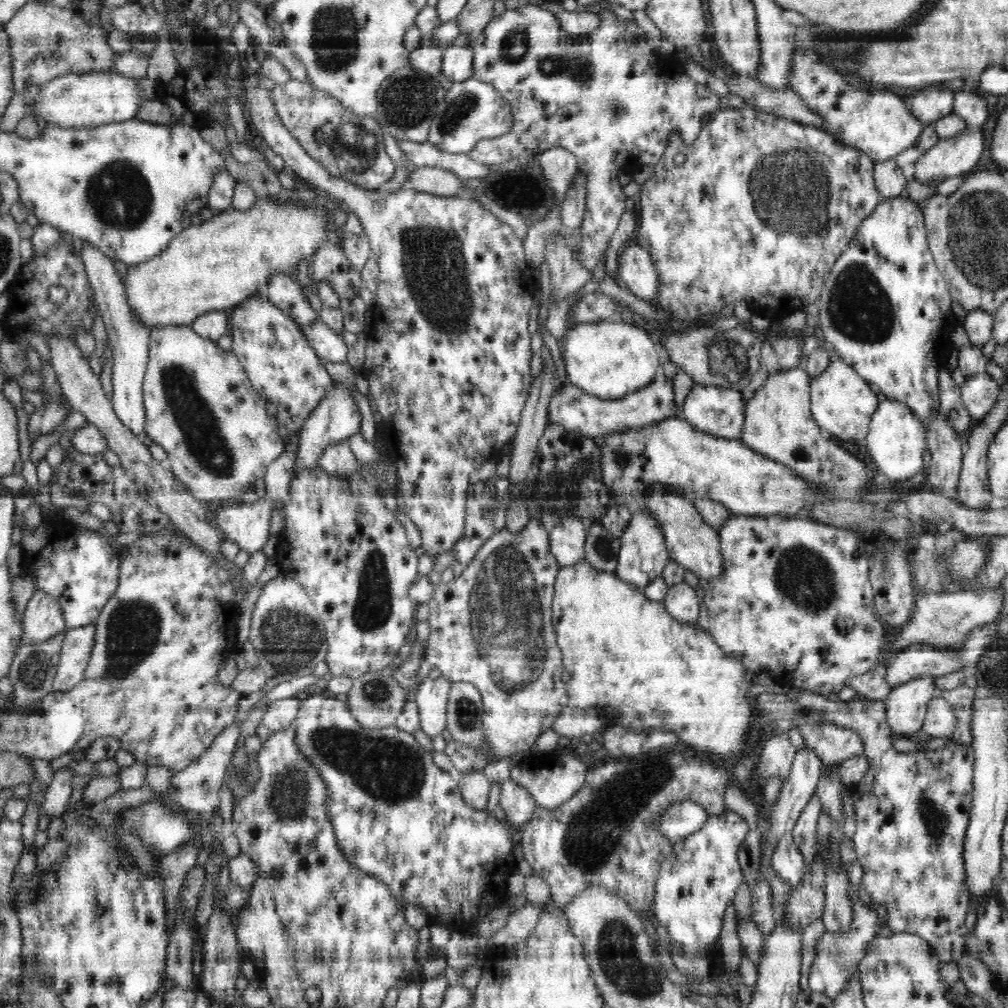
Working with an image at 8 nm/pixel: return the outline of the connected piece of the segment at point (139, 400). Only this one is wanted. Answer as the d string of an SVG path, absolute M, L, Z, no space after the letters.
M84 242L80 254L85 264L89 284L95 293L97 308L103 317L110 349L113 351L113 394L111 400L113 409L123 425L148 446L149 442L144 432L144 428L146 428L146 409L144 408L142 390L149 359L149 340L152 328L137 320L137 316L132 314L132 309L126 300L124 283L118 277L116 269L114 269L112 258L97 250L88 242Z

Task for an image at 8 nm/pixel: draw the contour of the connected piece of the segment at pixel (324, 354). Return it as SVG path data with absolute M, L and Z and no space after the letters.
M322 320L307 326L300 325L300 329L306 335L306 339L310 341L310 345L322 363L346 362L351 348L342 341L340 334L328 327Z

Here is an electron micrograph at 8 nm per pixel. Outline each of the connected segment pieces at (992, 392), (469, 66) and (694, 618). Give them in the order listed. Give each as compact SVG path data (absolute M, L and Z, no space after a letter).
M984 371L965 377L959 388L964 406L974 422L978 422L996 402L999 383Z
M448 45L443 49L441 74L448 83L462 82L472 77L474 53L471 45Z
M680 582L669 588L663 602L666 611L681 624L698 624L701 600L694 588L686 582Z

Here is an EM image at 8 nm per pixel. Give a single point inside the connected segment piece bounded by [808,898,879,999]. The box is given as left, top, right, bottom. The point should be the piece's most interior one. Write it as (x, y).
(838, 955)

